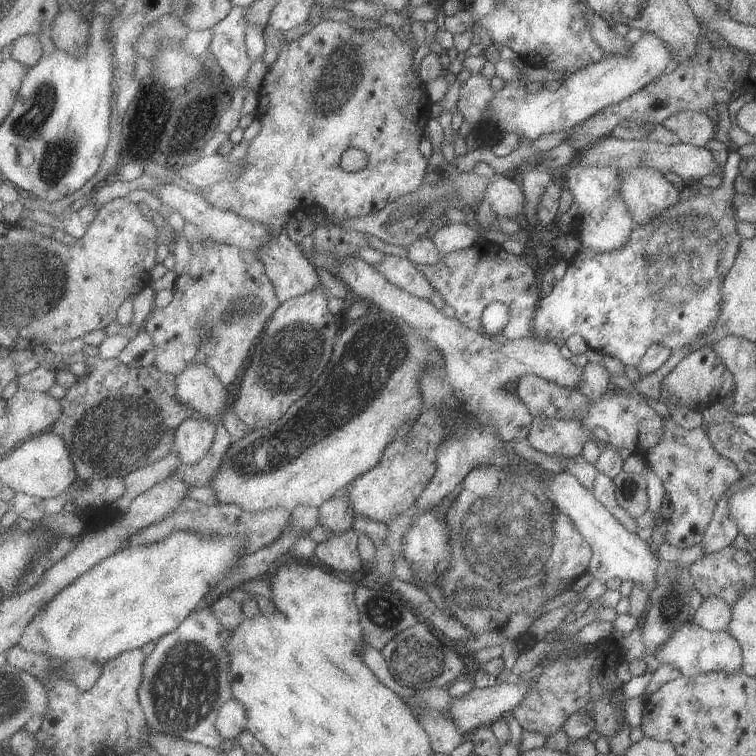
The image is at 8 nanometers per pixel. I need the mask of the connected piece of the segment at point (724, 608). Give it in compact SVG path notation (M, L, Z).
M716 596L704 598L700 607L692 614L692 620L696 624L712 632L728 631L731 618L731 606Z

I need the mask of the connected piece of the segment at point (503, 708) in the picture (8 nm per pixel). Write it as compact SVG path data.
M522 680L520 684L504 682L484 689L474 687L468 694L464 694L460 698L452 698L452 706L450 706L448 714L450 714L450 718L454 718L458 732L471 737L477 730L484 726L491 726L498 719L505 718L511 711L514 711L522 701L526 700L526 692L528 692L528 688L532 688L532 684L534 684L534 680Z

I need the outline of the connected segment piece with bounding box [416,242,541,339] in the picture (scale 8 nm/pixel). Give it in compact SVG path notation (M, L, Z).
M499 242L494 245L483 243L476 247L458 250L444 258L436 265L416 263L426 274L430 282L441 292L445 302L456 310L456 317L468 328L484 333L484 314L488 306L496 301L510 306L513 321L501 332L508 339L530 337L532 333L532 316L536 312L540 287L537 276L541 273L530 268L526 256L506 252Z

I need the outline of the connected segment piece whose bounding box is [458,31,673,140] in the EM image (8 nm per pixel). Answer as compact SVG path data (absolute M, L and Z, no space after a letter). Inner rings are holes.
M644 31L642 37L632 43L630 48L630 56L614 56L614 54L607 54L604 60L595 62L586 66L585 69L578 70L578 74L572 74L566 78L564 84L559 85L555 90L541 88L539 92L530 92L526 90L526 82L524 80L516 79L509 81L509 83L501 90L496 90L492 86L492 79L486 78L481 73L471 75L471 77L461 86L460 100L458 101L458 108L464 114L465 118L470 121L472 130L480 128L480 124L486 120L486 112L490 112L492 116L496 116L494 120L488 121L490 126L490 136L494 140L494 127L496 126L496 140L502 138L502 134L516 133L530 140L536 140L540 136L547 136L554 134L554 132L569 133L573 127L580 125L582 122L594 116L600 110L604 110L607 106L622 102L625 98L632 96L637 90L644 88L650 81L656 80L660 77L666 66L672 62L672 52L670 48L664 44L664 40L660 40L655 34Z

